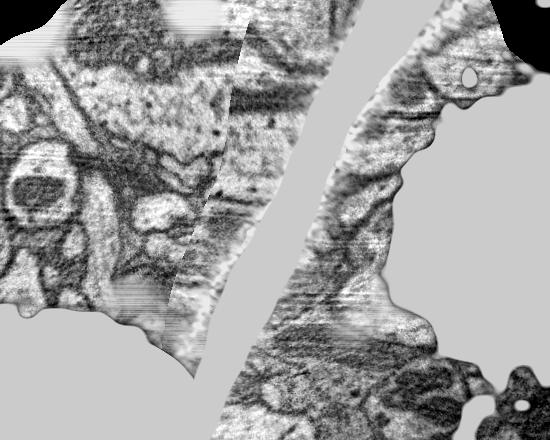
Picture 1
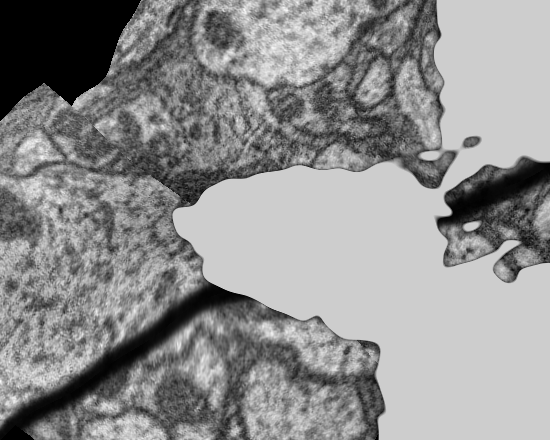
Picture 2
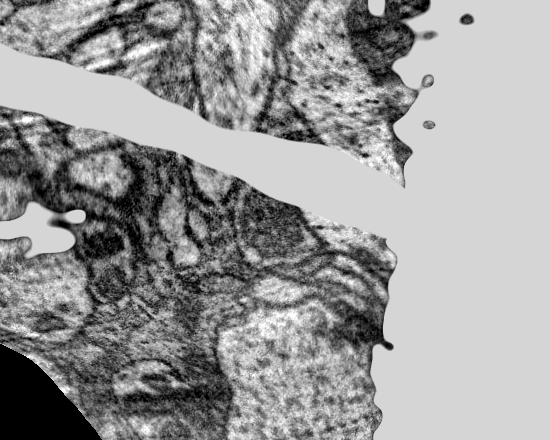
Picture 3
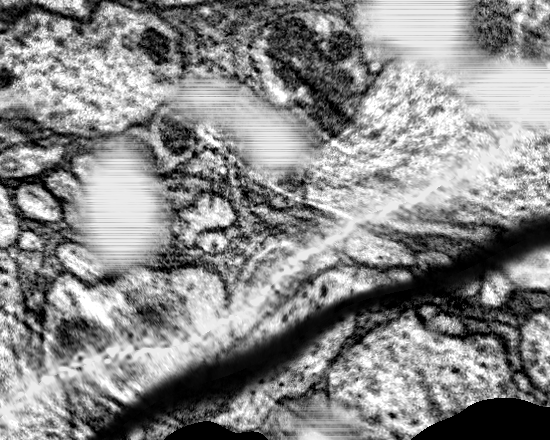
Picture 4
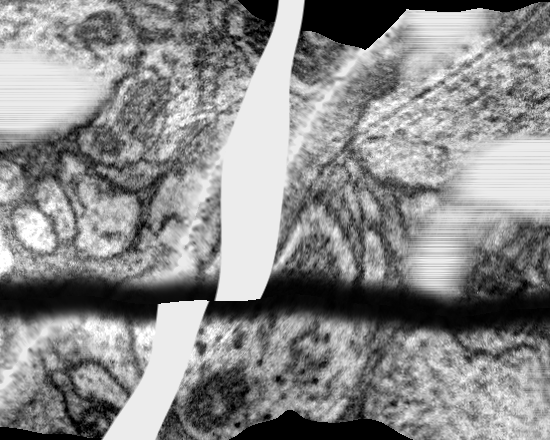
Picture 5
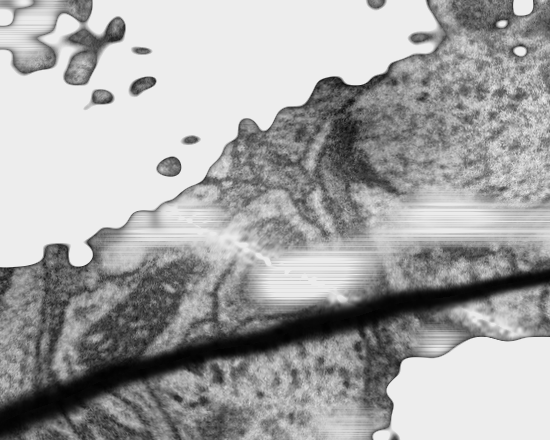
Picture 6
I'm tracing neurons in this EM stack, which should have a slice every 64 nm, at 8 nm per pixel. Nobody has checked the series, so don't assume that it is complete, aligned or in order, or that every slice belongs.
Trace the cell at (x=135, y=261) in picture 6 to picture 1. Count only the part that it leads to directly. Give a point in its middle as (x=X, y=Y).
(x=72, y=248)

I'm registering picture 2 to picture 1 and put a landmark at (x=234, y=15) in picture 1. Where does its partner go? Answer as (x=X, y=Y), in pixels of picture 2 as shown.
(x=330, y=338)

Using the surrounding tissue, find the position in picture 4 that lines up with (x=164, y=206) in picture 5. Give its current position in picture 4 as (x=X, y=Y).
(x=198, y=210)

